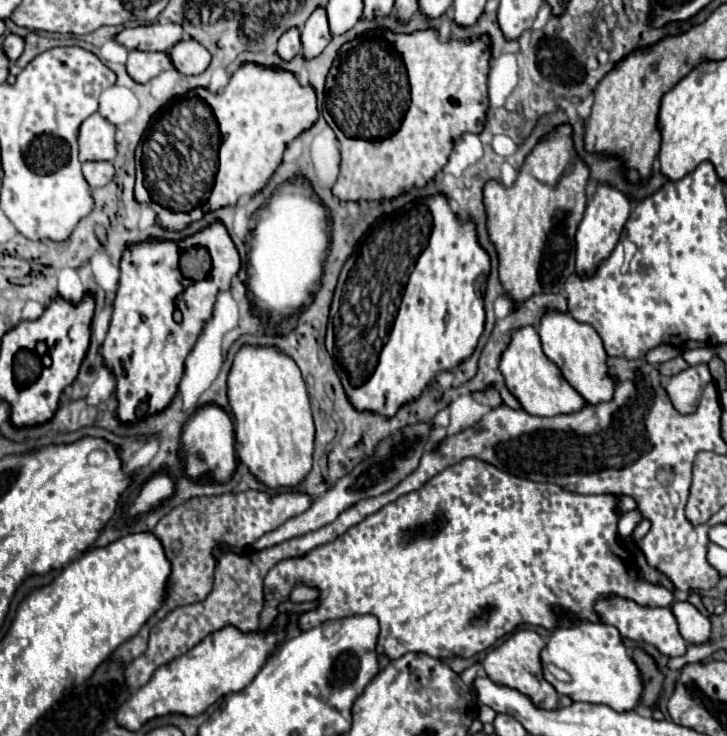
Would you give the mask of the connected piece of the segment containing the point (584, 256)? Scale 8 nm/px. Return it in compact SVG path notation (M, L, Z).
M597 185L591 201L587 203L583 221L577 227L577 273L591 275L599 261L609 257L613 247L617 245L621 231L631 213L631 199L611 185Z

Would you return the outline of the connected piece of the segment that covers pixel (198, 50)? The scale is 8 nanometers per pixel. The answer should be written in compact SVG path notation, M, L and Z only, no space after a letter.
M183 39L181 43L175 43L169 51L169 57L175 69L183 75L199 75L211 63L209 51L195 39Z

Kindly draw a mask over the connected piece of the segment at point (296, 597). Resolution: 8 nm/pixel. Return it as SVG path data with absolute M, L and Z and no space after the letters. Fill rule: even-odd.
M304 584L297 585L291 592L290 600L294 603L309 602L316 599L319 595L317 588L311 588Z

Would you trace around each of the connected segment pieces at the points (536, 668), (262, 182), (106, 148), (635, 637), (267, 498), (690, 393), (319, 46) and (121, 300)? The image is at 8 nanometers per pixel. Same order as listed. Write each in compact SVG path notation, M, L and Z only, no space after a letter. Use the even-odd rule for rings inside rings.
M521 629L515 631L509 639L505 639L499 647L491 649L487 653L487 657L483 659L483 667L485 673L499 685L507 685L513 687L525 695L529 695L533 699L533 703L537 707L545 707L545 709L553 709L559 705L559 695L555 691L555 687L551 683L547 683L543 679L543 671L541 671L541 659L539 653L545 647L545 641L531 629Z
M243 63L221 93L197 87L197 99L213 111L217 131L221 131L221 147L217 147L217 179L213 179L213 191L209 191L211 211L223 205L235 205L241 195L259 193L281 165L287 143L307 131L319 115L313 87L299 85L291 71L259 63Z
M99 113L89 115L79 131L79 159L81 161L113 161L117 157L115 125Z
M603 595L593 605L593 611L597 611L597 617L601 623L617 627L617 631L623 639L653 645L667 657L681 657L687 651L687 643L681 637L681 633L677 629L677 619L669 607L643 607L643 605L633 603L631 599L621 599L615 595Z
M247 489L241 493L227 493L227 495L217 495L217 497L193 497L177 505L175 509L171 509L171 513L165 515L167 517L167 539L163 541L167 549L167 557L171 559L171 565L173 565L173 573L171 573L173 589L171 589L169 601L159 613L155 613L141 627L141 631L135 637L125 641L117 649L115 659L119 659L123 665L129 665L133 659L145 653L149 631L159 619L163 619L169 611L173 611L179 605L197 603L209 595L211 585L213 585L213 571L215 571L215 557L213 557L215 547L219 545L247 547L257 537L277 529L287 519L309 509L309 505L311 505L311 497L307 493L289 491L289 493L271 495L267 491Z
M707 363L687 367L667 381L667 393L679 413L693 413L701 401L703 387L711 381Z
M317 7L317 11L313 11L313 15L307 19L307 23L301 29L301 41L303 41L303 55L307 59L317 57L327 47L327 43L331 41L331 31L325 7Z
M221 221L215 223L215 251L217 251L217 255L213 253L213 267L211 267L209 275L201 281L193 281L193 279L187 279L181 275L179 265L177 265L177 261L179 261L179 243L177 241L161 241L161 239L149 237L141 243L127 245L127 249L123 251L121 279L119 279L119 289L117 289L117 295L113 301L113 317L111 317L107 337L103 341L105 365L117 377L117 401L119 401L117 415L123 423L133 423L139 417L153 415L153 413L165 409L171 403L171 399L175 397L181 375L183 375L185 357L193 349L197 335L201 333L203 325L211 317L217 293L221 289L229 289L233 275L241 267L237 247ZM175 313L181 315L181 321L175 319ZM143 399L147 399L147 413L139 413L139 405Z

